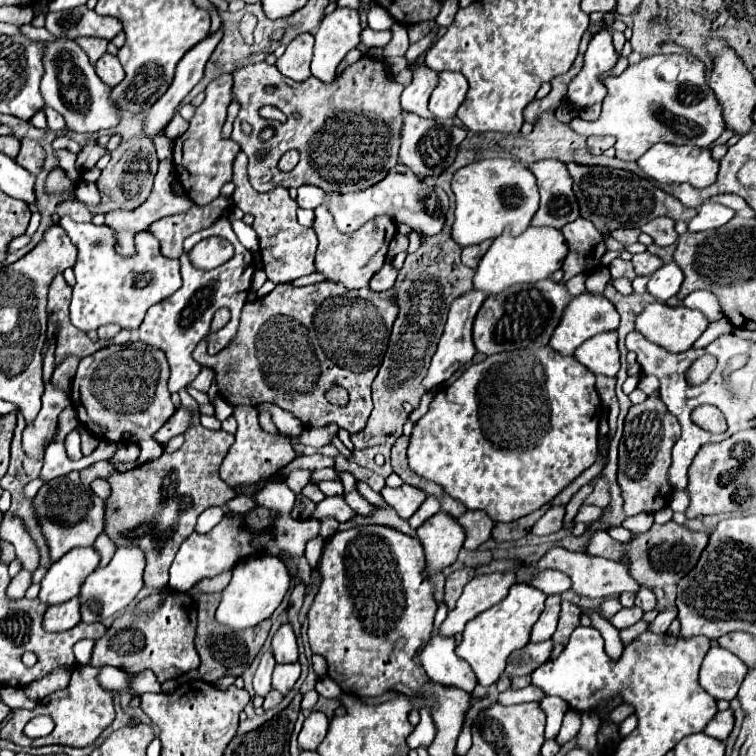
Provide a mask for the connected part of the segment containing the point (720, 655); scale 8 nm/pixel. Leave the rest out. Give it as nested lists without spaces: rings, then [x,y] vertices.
[[[712,647],[700,667],[700,685],[716,699],[732,701],[748,667],[730,651]]]

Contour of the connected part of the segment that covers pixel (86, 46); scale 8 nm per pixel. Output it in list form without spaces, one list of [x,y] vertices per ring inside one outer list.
[[[80,37],[76,39],[76,43],[86,51],[92,63],[96,63],[106,53],[106,45],[108,45],[106,39],[94,39],[94,37]]]

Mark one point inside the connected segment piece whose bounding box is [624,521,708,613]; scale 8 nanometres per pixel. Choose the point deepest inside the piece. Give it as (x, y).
(660, 557)

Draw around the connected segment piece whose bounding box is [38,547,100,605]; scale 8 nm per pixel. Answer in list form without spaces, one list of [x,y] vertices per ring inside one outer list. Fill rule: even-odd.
[[[78,547],[50,565],[42,579],[38,599],[46,605],[60,605],[76,597],[84,579],[98,567],[98,551],[94,547]]]

